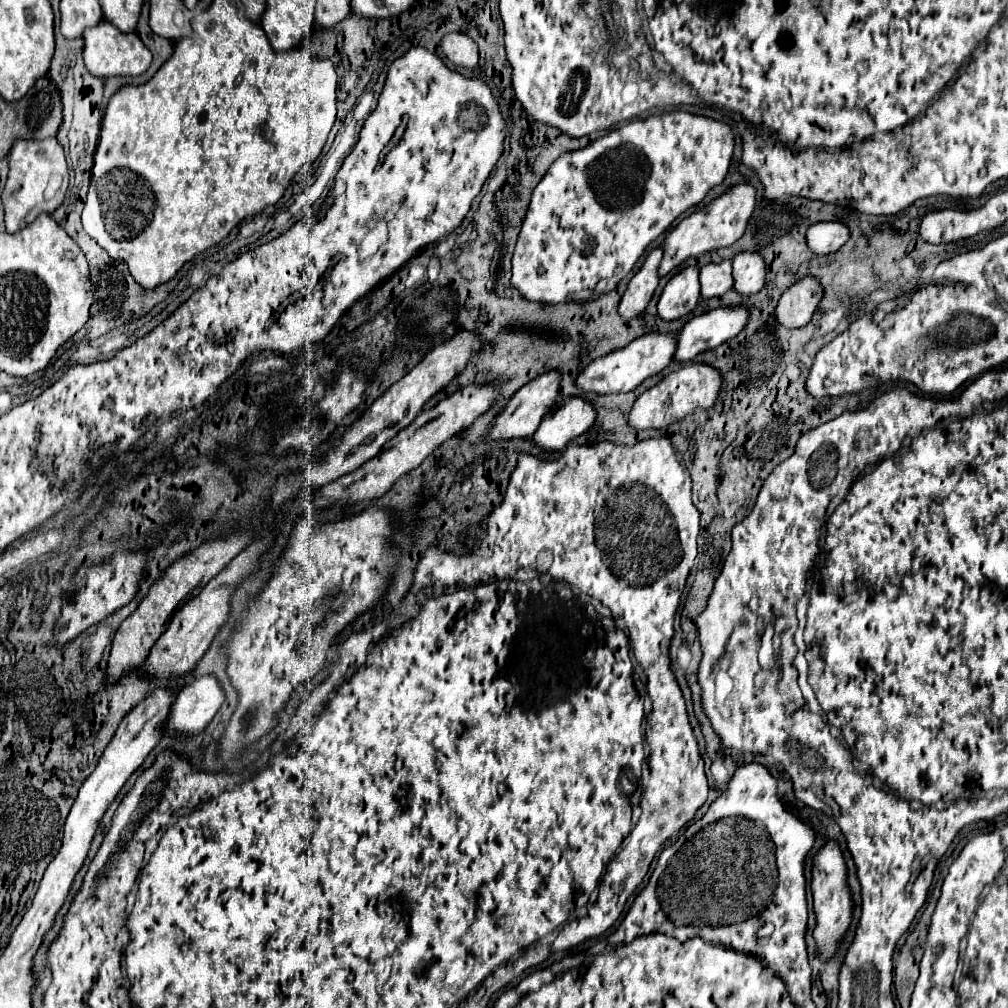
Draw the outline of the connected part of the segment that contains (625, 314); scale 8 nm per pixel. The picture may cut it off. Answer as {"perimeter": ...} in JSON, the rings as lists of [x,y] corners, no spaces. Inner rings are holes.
{"perimeter":[[[663,247],[653,249],[641,269],[631,277],[621,303],[619,303],[619,313],[623,319],[631,319],[639,313],[645,311],[647,303],[651,301],[657,285],[659,285],[659,263],[663,257]]]}

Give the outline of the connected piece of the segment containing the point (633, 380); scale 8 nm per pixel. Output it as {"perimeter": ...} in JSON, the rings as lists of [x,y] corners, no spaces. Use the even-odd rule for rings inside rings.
{"perimeter":[[[661,331],[645,333],[637,339],[633,339],[627,347],[611,351],[609,355],[593,361],[577,377],[581,393],[585,397],[591,397],[591,395],[605,395],[605,393],[627,393],[631,389],[635,389],[647,377],[663,371],[673,361],[673,353],[677,349],[677,337],[679,337],[679,331],[673,331],[673,333],[661,333]]]}

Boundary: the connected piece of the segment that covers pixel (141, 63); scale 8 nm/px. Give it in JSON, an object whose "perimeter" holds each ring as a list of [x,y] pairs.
{"perimeter":[[[101,21],[99,25],[85,29],[83,33],[83,63],[85,69],[95,77],[115,77],[115,75],[141,75],[149,69],[151,51],[143,45],[143,41],[135,33],[121,33],[109,21]]]}

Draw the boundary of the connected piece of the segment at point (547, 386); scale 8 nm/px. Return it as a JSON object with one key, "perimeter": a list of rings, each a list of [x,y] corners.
{"perimeter":[[[551,369],[551,371],[545,371],[543,375],[535,377],[533,381],[529,381],[527,385],[523,385],[515,397],[509,401],[509,405],[499,413],[489,437],[491,439],[511,439],[511,437],[531,437],[541,419],[545,417],[545,413],[551,411],[551,407],[555,405],[557,397],[561,395],[561,371],[559,369]]]}

